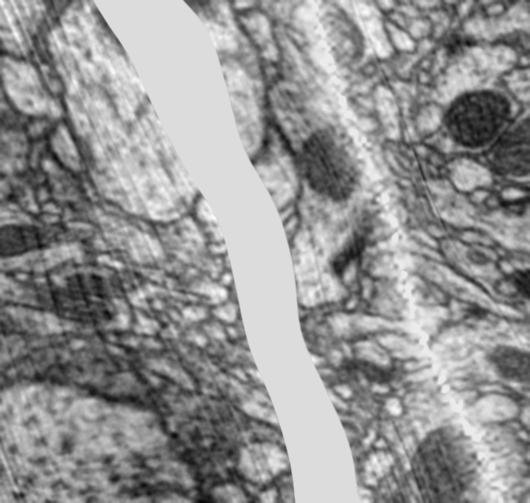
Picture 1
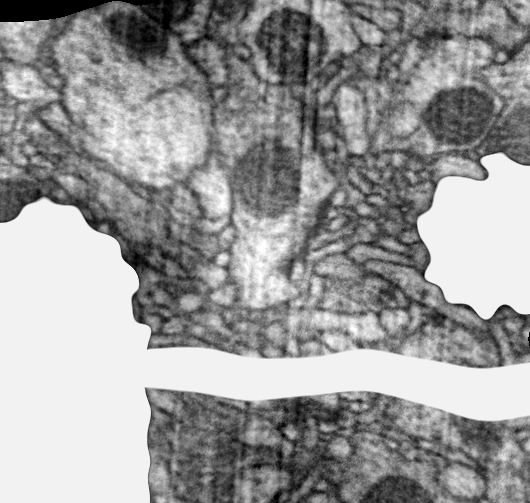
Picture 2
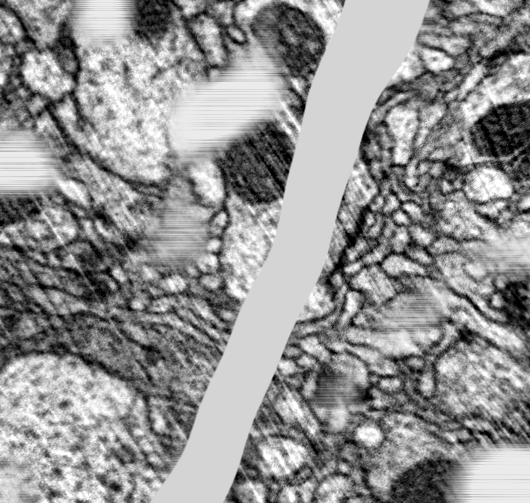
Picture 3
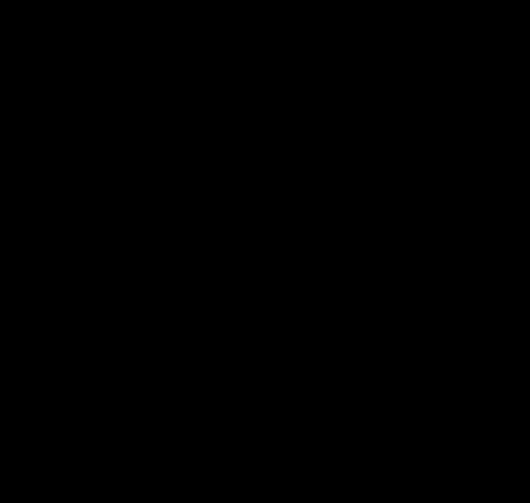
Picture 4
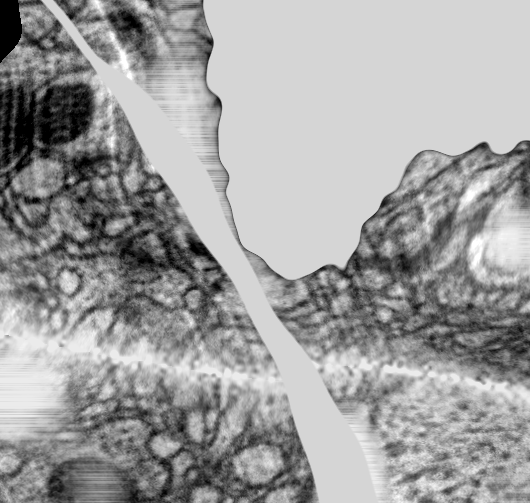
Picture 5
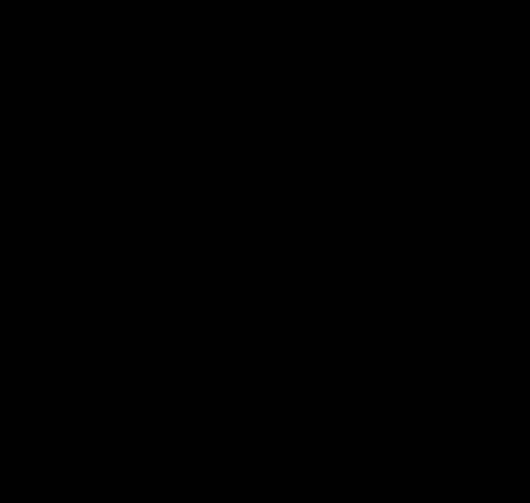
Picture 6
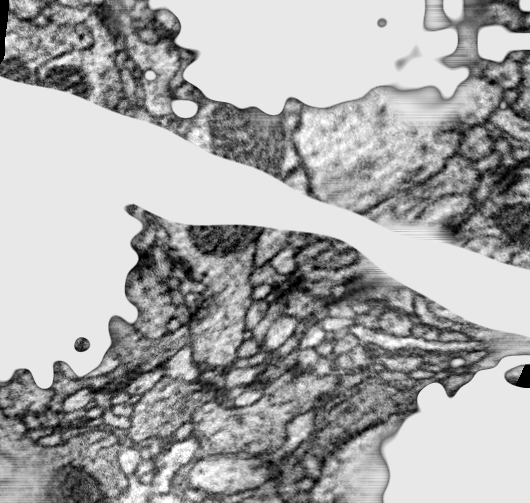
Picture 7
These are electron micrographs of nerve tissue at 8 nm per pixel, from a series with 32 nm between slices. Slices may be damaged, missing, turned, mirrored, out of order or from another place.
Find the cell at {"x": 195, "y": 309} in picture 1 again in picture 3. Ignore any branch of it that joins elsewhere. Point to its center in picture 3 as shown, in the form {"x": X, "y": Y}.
{"x": 175, "y": 285}

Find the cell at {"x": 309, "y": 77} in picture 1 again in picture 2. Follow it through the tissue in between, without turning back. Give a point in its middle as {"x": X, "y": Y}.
{"x": 280, "y": 182}

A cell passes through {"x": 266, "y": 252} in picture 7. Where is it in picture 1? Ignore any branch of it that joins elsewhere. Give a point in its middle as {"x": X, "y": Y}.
{"x": 273, "y": 175}

